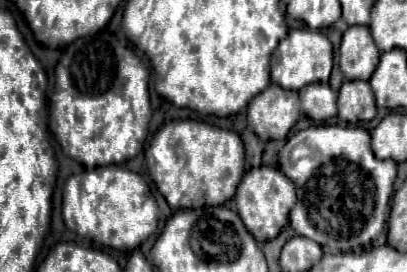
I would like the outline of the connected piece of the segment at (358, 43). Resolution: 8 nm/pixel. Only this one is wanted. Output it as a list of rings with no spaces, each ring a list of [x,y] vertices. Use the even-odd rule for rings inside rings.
[[[349,26],[339,50],[339,66],[347,80],[369,80],[379,64],[379,50],[367,26]]]

